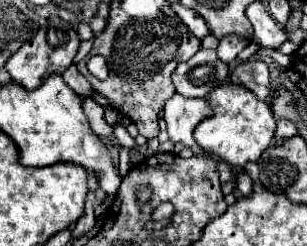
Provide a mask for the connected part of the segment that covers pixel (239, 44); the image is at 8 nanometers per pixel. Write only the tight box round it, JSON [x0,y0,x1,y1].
[218,36,248,62]

